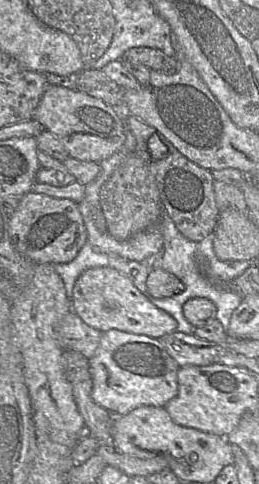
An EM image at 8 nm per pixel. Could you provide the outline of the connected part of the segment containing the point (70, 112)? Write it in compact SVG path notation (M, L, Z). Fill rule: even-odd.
M49 85L34 110L33 118L56 136L70 157L101 162L118 151L125 142L125 124L112 106L77 89Z

